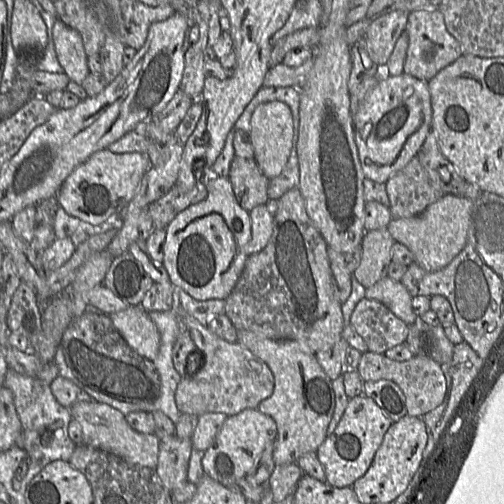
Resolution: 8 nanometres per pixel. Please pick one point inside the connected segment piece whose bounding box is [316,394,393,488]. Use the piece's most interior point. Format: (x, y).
(346, 454)

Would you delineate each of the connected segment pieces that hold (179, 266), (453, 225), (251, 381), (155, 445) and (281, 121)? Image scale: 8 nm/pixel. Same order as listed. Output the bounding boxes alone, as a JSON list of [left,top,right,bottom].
[[163,177,251,301],[387,194,473,272],[175,315,274,416],[69,401,160,467],[248,101,293,179]]

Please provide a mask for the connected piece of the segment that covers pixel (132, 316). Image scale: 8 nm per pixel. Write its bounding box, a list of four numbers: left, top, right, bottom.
[108,306,160,361]

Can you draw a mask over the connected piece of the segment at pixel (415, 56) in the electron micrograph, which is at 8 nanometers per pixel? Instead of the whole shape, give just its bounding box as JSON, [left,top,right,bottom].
[403,8,462,81]

